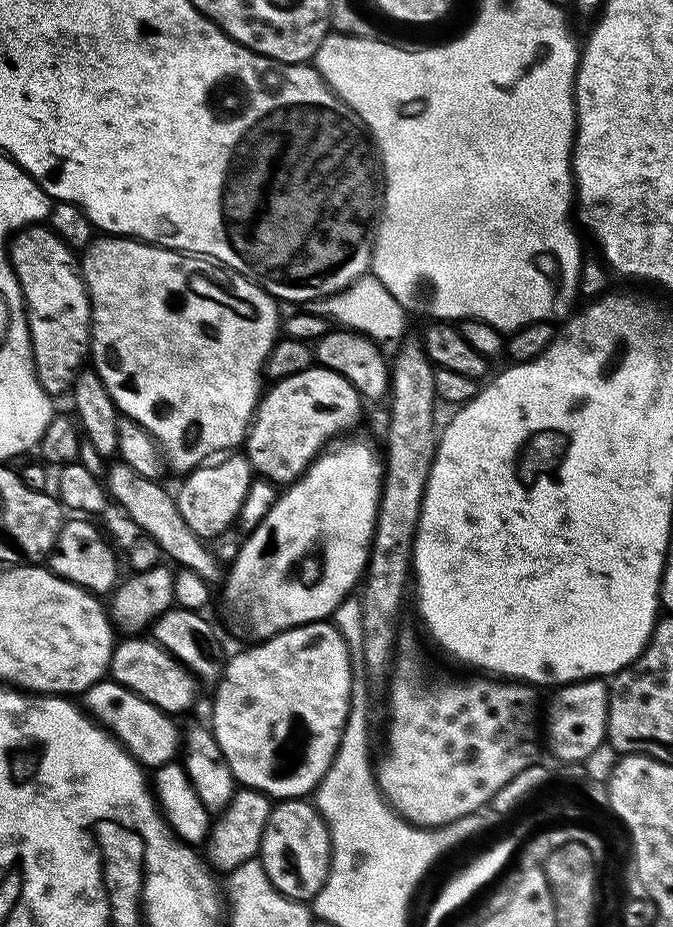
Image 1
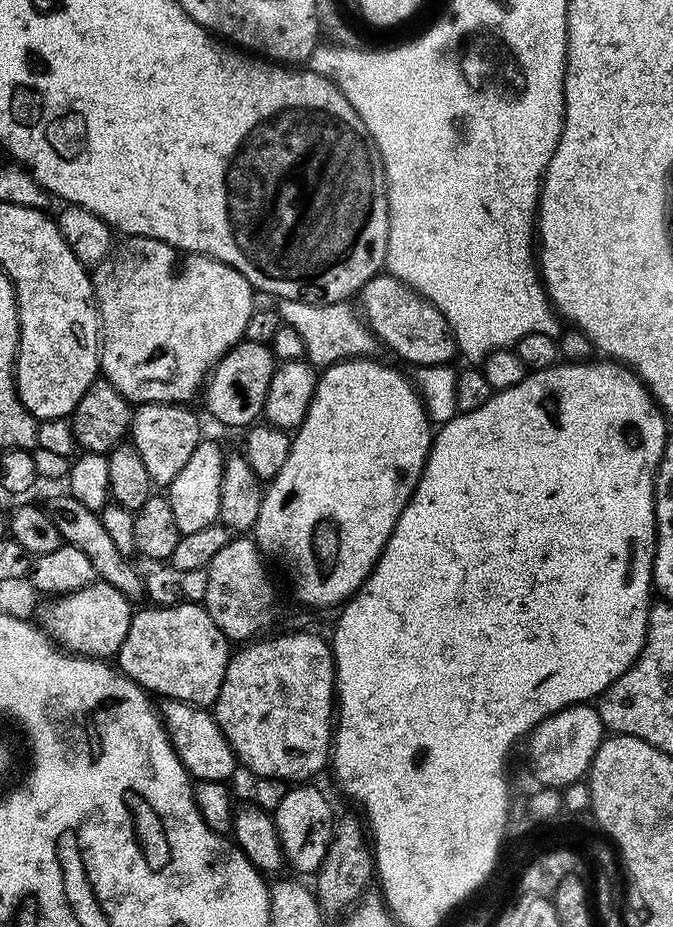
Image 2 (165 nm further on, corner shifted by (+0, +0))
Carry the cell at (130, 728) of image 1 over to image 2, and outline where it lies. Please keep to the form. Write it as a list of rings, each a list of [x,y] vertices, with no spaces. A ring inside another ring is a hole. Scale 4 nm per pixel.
[[[161,699],[158,711],[164,721],[164,729],[168,731],[168,740],[193,781],[231,781],[231,776],[235,774],[236,768],[238,769],[238,761],[226,734],[222,734],[215,715],[209,709],[196,708],[193,704],[177,700]]]

